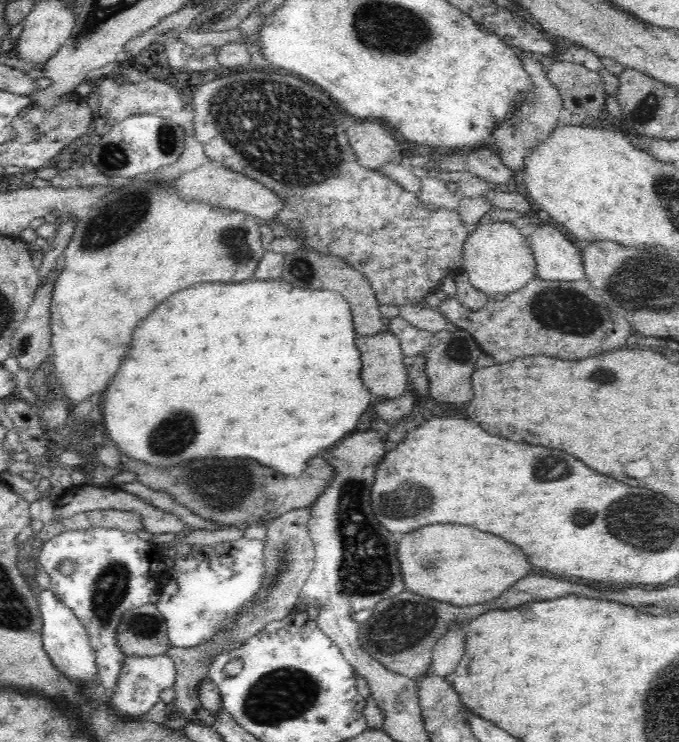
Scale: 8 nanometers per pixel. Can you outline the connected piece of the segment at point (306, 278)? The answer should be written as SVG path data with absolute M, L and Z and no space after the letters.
M303 244L298 250L283 255L281 278L300 288L336 289L336 291L342 293L352 307L353 323L357 335L373 335L385 329L382 324L383 316L379 309L380 303L370 279L360 274L358 270L354 270L352 266L348 266L346 260L342 260L340 256L324 254L318 249L312 249L312 247L306 247Z

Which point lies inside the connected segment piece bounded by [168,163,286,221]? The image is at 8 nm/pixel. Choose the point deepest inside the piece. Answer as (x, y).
(221, 186)

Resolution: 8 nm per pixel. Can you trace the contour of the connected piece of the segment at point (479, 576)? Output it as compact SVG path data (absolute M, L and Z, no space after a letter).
M434 524L420 532L402 536L398 552L408 588L452 606L474 606L496 600L500 592L506 592L532 572L532 564L522 548L502 540L500 536L462 524Z

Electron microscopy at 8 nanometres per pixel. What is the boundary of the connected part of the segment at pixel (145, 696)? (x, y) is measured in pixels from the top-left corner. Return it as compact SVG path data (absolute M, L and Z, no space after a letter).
M124 654L120 670L111 696L115 710L127 718L142 718L159 701L160 692L173 686L175 668L171 658L165 654L158 656L140 656Z

